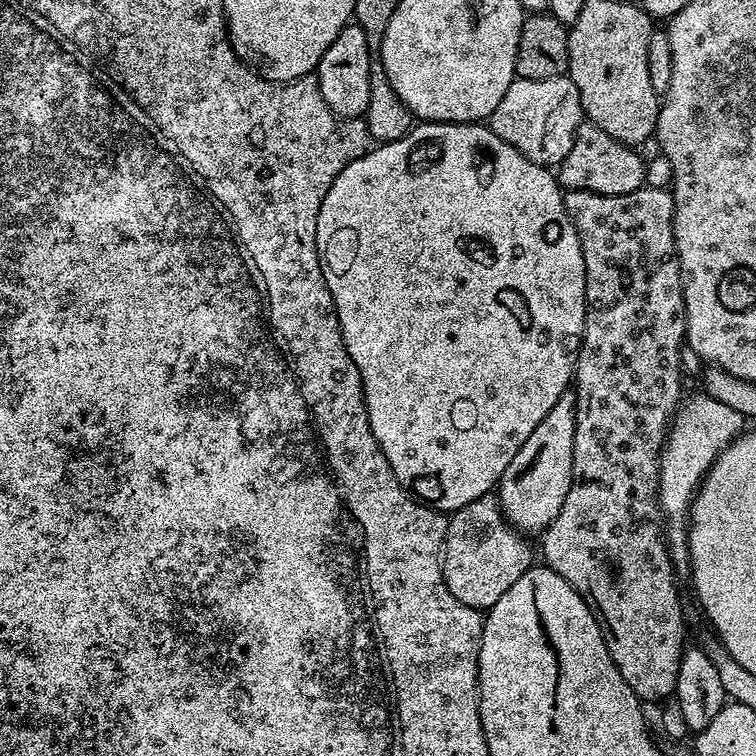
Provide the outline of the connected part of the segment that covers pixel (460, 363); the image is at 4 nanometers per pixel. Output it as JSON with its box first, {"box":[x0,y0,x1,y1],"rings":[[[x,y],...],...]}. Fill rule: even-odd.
{"box":[316,123,584,514],"rings":[[[417,123],[402,138],[369,147],[334,178],[318,210],[316,249],[320,252],[324,281],[334,298],[344,345],[362,378],[370,430],[398,482],[417,500],[445,514],[457,512],[462,506],[489,495],[499,485],[506,466],[514,462],[514,454],[522,450],[522,442],[534,434],[534,426],[538,426],[538,422],[550,414],[554,402],[569,391],[576,371],[576,355],[580,353],[580,340],[584,336],[582,246],[566,214],[564,192],[553,169],[530,162],[530,158],[514,150],[510,142],[498,138],[487,123]],[[480,148],[496,150],[496,158],[490,162],[494,170],[478,170],[470,164]]]}

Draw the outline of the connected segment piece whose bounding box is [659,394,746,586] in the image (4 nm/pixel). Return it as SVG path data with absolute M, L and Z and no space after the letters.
M706 394L699 395L689 400L687 397L681 403L660 450L660 511L666 517L664 534L672 559L672 572L680 586L687 585L692 575L692 559L688 549L688 511L692 508L692 499L720 452L731 446L746 428L746 418L738 414L738 410L730 410L730 406Z

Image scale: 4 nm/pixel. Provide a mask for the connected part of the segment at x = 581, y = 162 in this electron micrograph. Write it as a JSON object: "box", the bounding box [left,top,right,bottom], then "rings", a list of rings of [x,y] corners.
{"box":[558,122,645,194],"rings":[[[581,122],[576,131],[574,138],[574,146],[570,146],[570,154],[566,154],[566,158],[558,166],[558,180],[565,189],[568,190],[586,190],[594,194],[630,194],[634,190],[645,187],[644,180],[644,160],[639,156],[637,149],[630,144],[623,144],[614,138],[610,138],[610,134],[606,134],[606,130],[602,130],[598,125],[591,122]]]}

